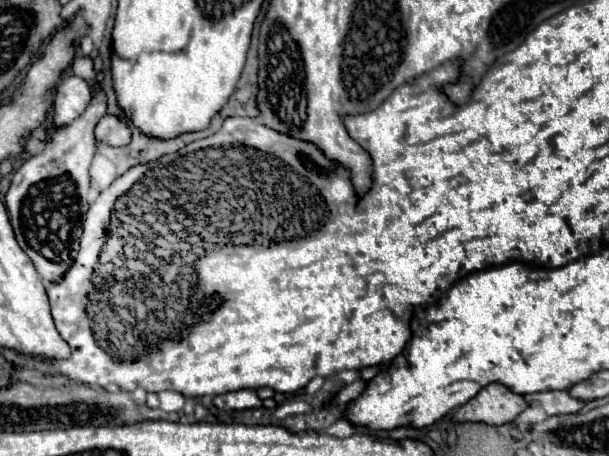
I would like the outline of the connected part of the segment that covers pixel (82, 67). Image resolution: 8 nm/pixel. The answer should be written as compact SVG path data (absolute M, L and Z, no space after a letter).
M79 55L73 61L73 73L83 77L83 79L87 79L87 81L91 81L91 83L95 83L95 69L93 69L93 61L89 57Z

